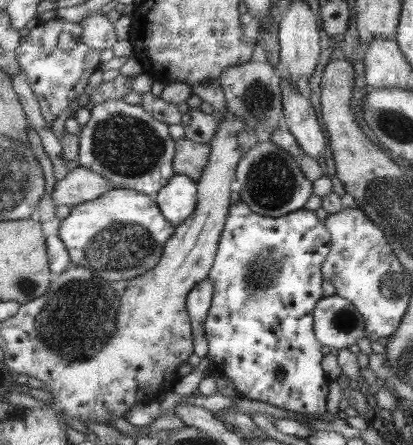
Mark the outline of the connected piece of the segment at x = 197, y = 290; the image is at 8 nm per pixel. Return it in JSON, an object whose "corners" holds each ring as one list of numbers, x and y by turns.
{"corners":[[207,280,201,281,191,289,186,298,186,313,189,315,190,333,193,335,194,353,199,359,206,356,208,351,205,322,213,300,212,284]]}

